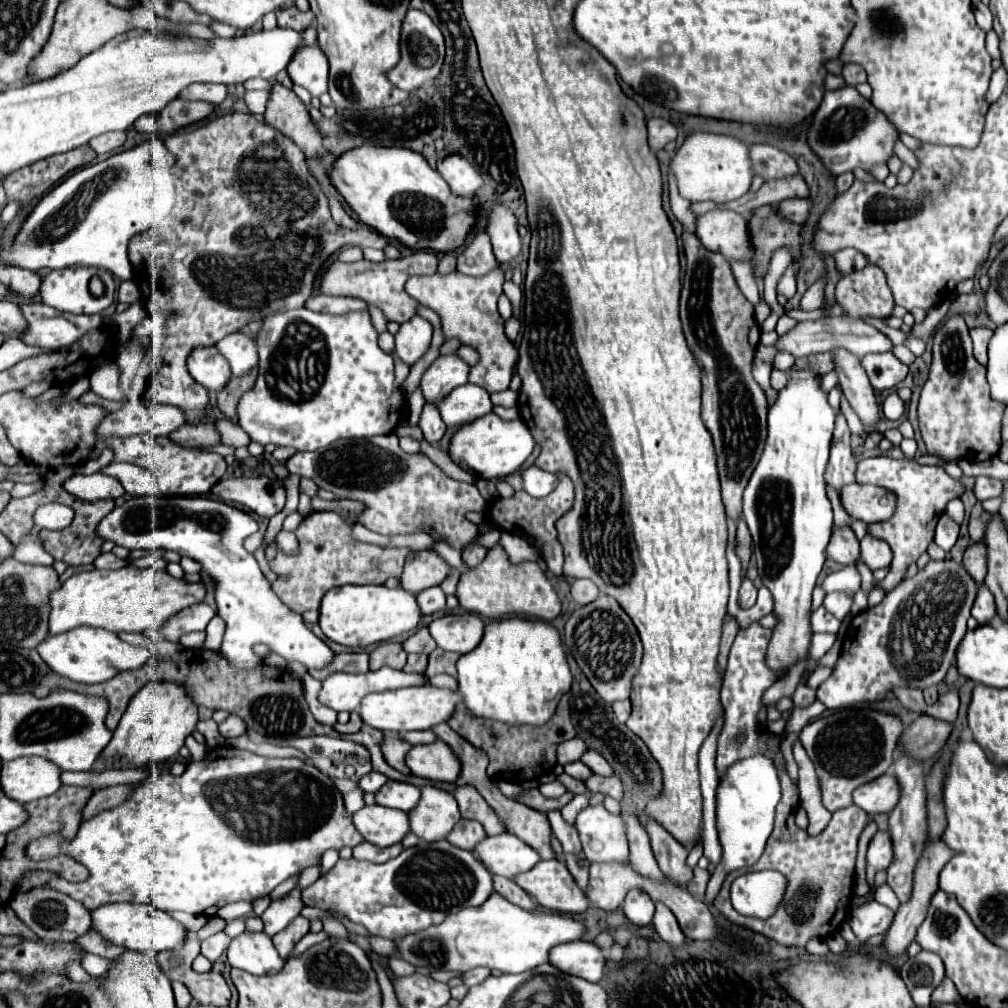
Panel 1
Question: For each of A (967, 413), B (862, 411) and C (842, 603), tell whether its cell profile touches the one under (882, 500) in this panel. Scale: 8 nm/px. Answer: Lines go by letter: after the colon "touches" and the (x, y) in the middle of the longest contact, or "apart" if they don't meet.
A: apart
B: apart
C: apart

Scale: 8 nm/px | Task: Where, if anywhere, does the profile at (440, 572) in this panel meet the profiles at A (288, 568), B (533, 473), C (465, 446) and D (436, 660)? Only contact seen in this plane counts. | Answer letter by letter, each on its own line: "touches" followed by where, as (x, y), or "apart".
A: touches (403, 564)
B: apart
C: apart
D: apart

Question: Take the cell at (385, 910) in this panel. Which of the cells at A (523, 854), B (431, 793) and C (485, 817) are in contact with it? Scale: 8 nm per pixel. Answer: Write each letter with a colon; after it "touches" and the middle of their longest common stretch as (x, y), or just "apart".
A: touches (481, 863)
B: touches (432, 841)
C: apart

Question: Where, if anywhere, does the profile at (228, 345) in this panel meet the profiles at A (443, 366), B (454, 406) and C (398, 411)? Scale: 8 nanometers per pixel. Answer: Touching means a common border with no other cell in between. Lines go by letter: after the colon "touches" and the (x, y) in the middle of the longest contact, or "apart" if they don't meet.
A: apart
B: apart
C: touches (256, 351)

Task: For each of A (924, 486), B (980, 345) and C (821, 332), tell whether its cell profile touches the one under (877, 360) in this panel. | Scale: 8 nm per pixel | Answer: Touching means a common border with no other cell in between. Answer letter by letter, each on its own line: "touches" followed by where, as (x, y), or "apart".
A: apart
B: apart
C: touches (876, 352)

